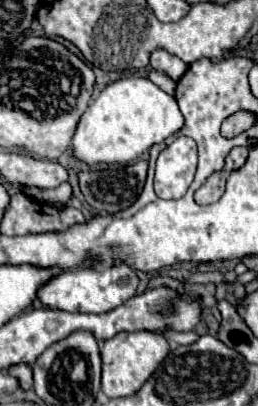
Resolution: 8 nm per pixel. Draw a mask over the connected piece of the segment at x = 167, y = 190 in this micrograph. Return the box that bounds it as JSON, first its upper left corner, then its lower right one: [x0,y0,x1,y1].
[155,137,197,199]

